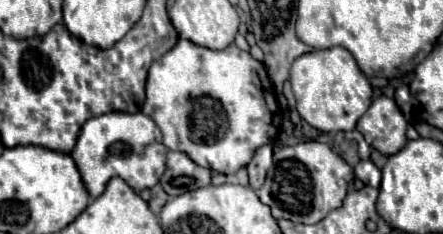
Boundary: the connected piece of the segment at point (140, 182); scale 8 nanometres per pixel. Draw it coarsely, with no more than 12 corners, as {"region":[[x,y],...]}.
{"region":[[141,111],[83,125],[71,157],[91,199],[159,183],[167,147]]}

